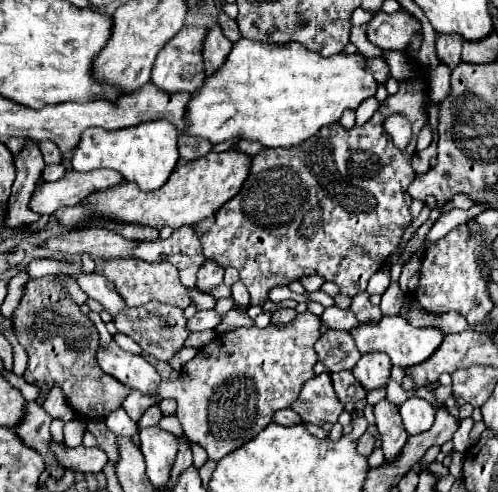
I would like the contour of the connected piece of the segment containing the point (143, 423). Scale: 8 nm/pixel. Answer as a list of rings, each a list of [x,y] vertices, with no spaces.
[[[151,406],[151,408],[147,408],[145,414],[137,420],[137,428],[139,428],[139,430],[145,430],[145,428],[149,428],[149,426],[155,426],[155,424],[159,422],[159,418],[161,418],[159,406]]]

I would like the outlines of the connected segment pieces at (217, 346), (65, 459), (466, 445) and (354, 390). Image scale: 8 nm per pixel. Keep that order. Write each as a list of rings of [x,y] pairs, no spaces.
[[[306,311],[297,314],[296,318],[287,326],[270,324],[265,329],[258,327],[239,327],[227,334],[217,336],[213,342],[203,346],[193,360],[189,360],[181,368],[181,376],[171,382],[163,380],[157,398],[175,398],[177,400],[177,418],[183,426],[185,436],[191,442],[203,446],[211,460],[219,460],[221,456],[233,452],[241,444],[249,442],[249,438],[257,436],[271,420],[279,408],[287,408],[301,392],[301,386],[313,378],[313,366],[317,362],[313,344],[319,340],[321,332],[319,316]]]
[[[51,444],[55,450],[55,456],[59,456],[59,462],[67,470],[75,472],[101,472],[105,464],[109,462],[107,454],[101,448],[87,448],[87,446],[77,446],[77,448],[63,448],[57,444]]]
[[[467,417],[462,421],[452,438],[454,451],[465,454],[471,447],[469,434],[473,426],[474,421],[471,417]]]
[[[349,370],[347,372],[335,372],[331,378],[333,378],[333,386],[335,386],[335,392],[337,392],[337,398],[341,404],[365,400],[367,392],[361,388],[361,384],[353,376],[353,372],[349,372]]]

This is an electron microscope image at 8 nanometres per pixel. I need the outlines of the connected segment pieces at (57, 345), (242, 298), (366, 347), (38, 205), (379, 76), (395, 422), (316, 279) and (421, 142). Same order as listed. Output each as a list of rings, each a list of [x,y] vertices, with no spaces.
[[[53,276],[29,280],[23,288],[21,302],[13,312],[13,334],[27,350],[29,364],[23,378],[39,388],[37,404],[41,406],[51,388],[61,388],[67,404],[81,418],[99,420],[115,412],[131,392],[97,366],[99,334],[93,322],[81,314],[79,306],[57,288]]]
[[[241,282],[233,284],[231,286],[231,292],[233,292],[233,300],[235,300],[237,306],[249,306],[249,292]]]
[[[383,316],[379,322],[361,322],[355,328],[349,330],[349,334],[355,340],[355,346],[361,354],[369,354],[369,352],[385,352],[393,366],[413,366],[413,364],[421,364],[423,360],[427,360],[431,356],[431,352],[437,350],[437,346],[441,344],[443,332],[439,328],[415,328],[411,326],[403,316]]]
[[[93,170],[93,172],[67,172],[57,182],[45,182],[29,202],[39,214],[51,216],[61,206],[79,204],[85,196],[113,188],[123,182],[123,176],[113,170]]]
[[[367,58],[365,60],[365,68],[375,76],[377,82],[385,84],[385,80],[389,76],[389,68],[387,68],[387,64],[381,58]]]
[[[387,400],[375,404],[375,418],[381,434],[381,448],[385,454],[385,462],[391,464],[401,454],[401,448],[405,446],[409,434],[405,432],[405,428],[401,428],[401,416],[397,416],[397,406]]]
[[[313,274],[313,276],[301,276],[301,284],[305,286],[307,292],[317,292],[323,282],[325,280],[321,276],[317,276],[317,274]]]
[[[425,124],[418,135],[416,150],[420,152],[426,149],[430,145],[432,138],[432,130],[429,125]]]

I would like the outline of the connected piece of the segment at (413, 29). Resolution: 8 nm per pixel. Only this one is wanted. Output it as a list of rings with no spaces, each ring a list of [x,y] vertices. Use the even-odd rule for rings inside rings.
[[[383,10],[375,12],[367,24],[367,38],[381,50],[405,50],[411,36],[421,32],[421,24],[417,18],[399,10],[387,14]]]

